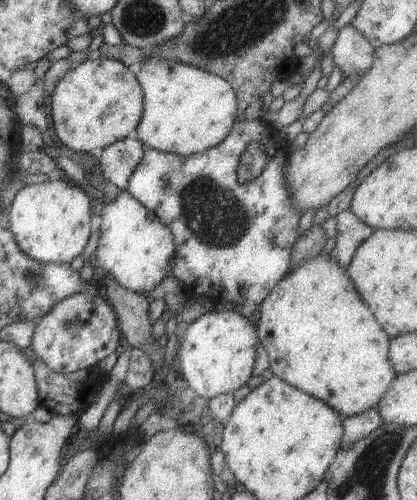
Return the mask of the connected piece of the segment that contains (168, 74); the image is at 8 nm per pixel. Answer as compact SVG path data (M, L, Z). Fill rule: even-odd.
M150 58L149 61L141 62L140 70L135 77L140 84L144 104L140 122L136 126L137 139L142 144L148 144L151 149L183 157L192 156L220 144L220 141L228 136L232 124L236 122L235 92L226 80L215 74L172 60L162 62L158 58Z

